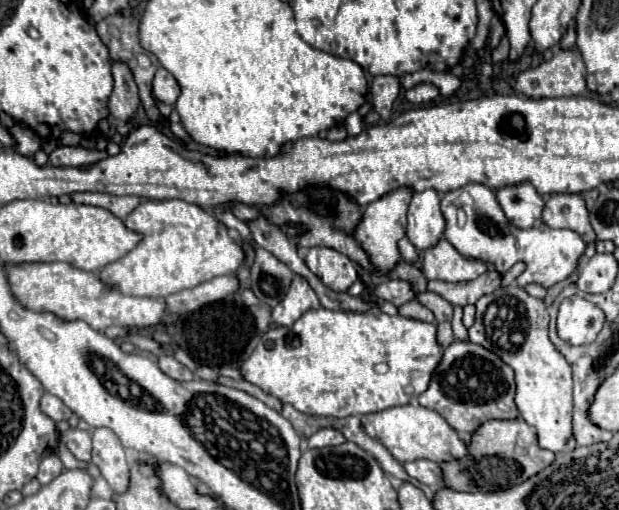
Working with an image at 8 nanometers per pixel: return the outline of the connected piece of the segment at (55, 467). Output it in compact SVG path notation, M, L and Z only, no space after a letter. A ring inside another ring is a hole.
M53 453L53 455L49 455L49 457L43 459L43 463L41 463L41 467L39 467L39 473L37 473L37 479L41 481L41 485L47 485L47 483L51 483L61 471L63 471L63 463L61 463L61 459Z

